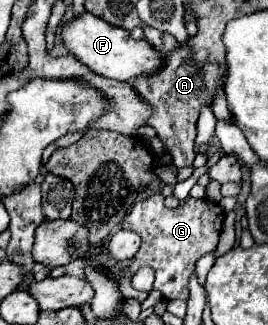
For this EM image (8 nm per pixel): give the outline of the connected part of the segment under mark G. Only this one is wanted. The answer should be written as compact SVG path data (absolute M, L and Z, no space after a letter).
M154 195L154 197L148 197L144 201L136 203L132 207L132 211L126 215L122 229L136 231L142 237L142 245L140 245L136 257L132 259L132 263L120 271L118 283L120 283L122 295L144 301L146 293L136 291L130 285L130 279L140 267L148 265L156 271L154 289L158 289L168 301L172 301L172 299L186 301L188 299L188 281L190 281L190 275L194 273L194 265L202 255L212 253L216 249L224 217L226 217L224 209L210 199L186 199L184 205L176 207L176 209L164 207L162 195Z

